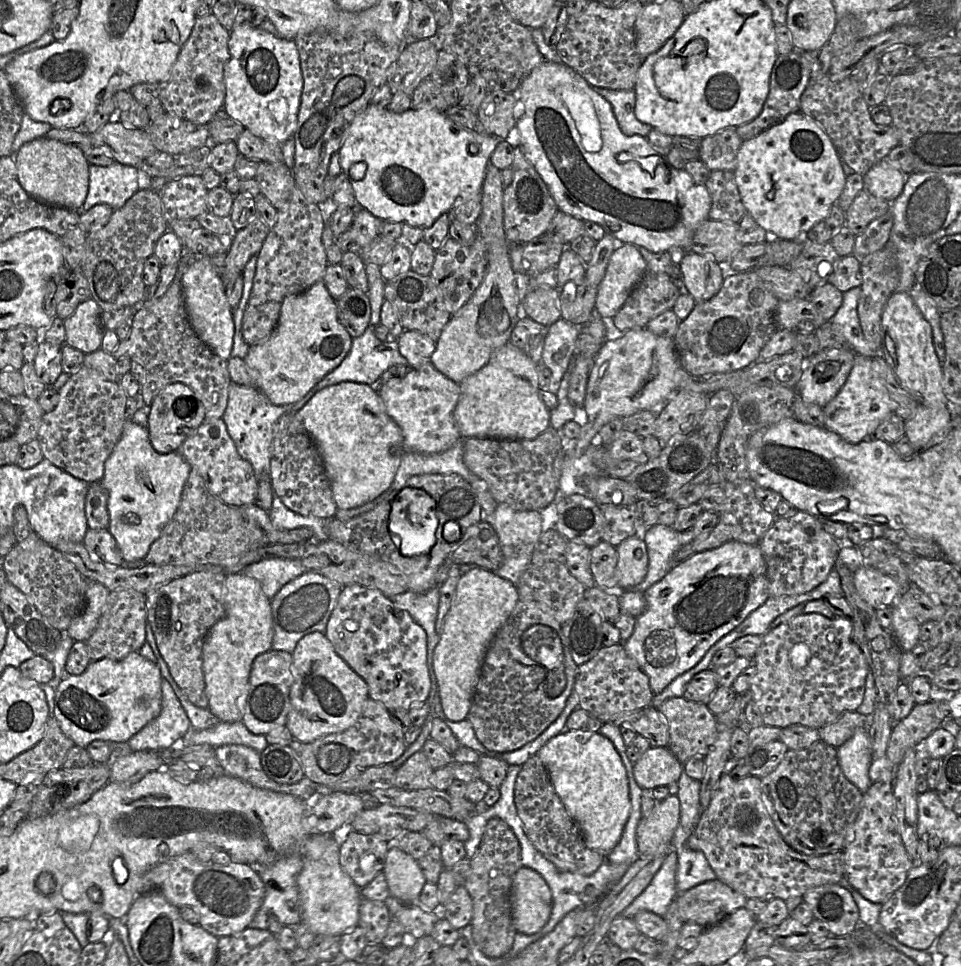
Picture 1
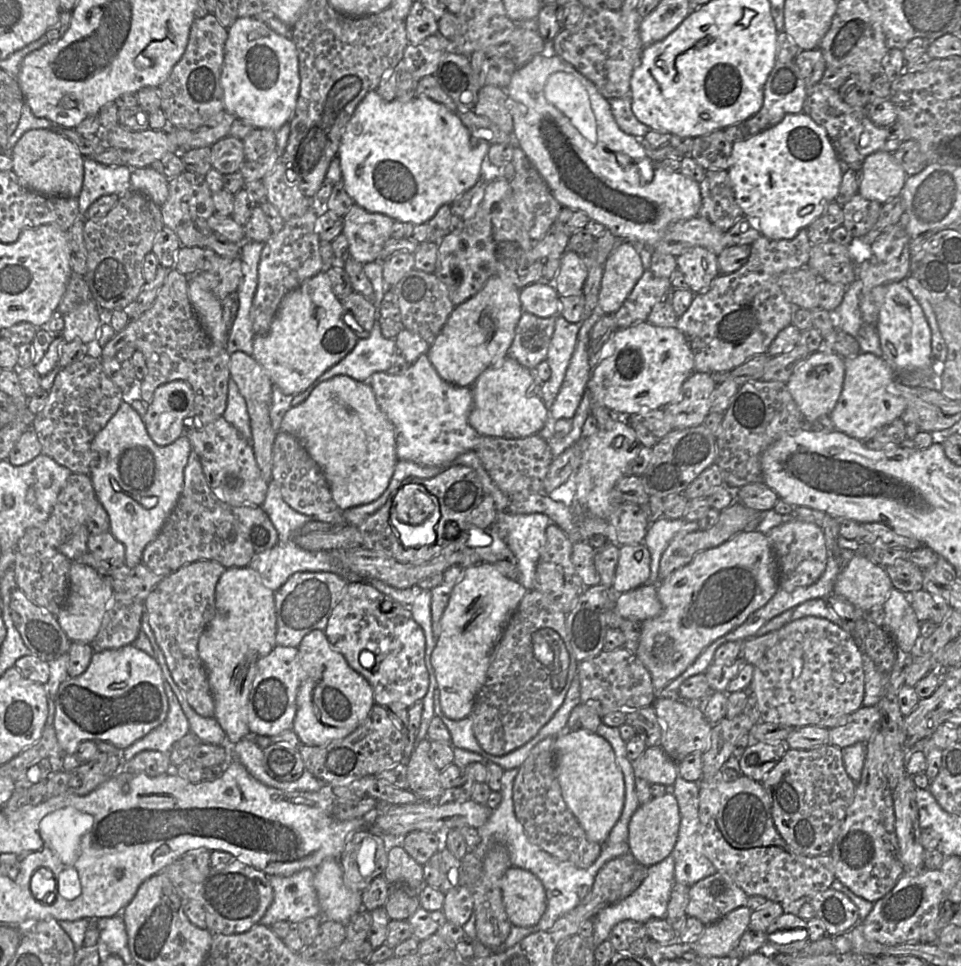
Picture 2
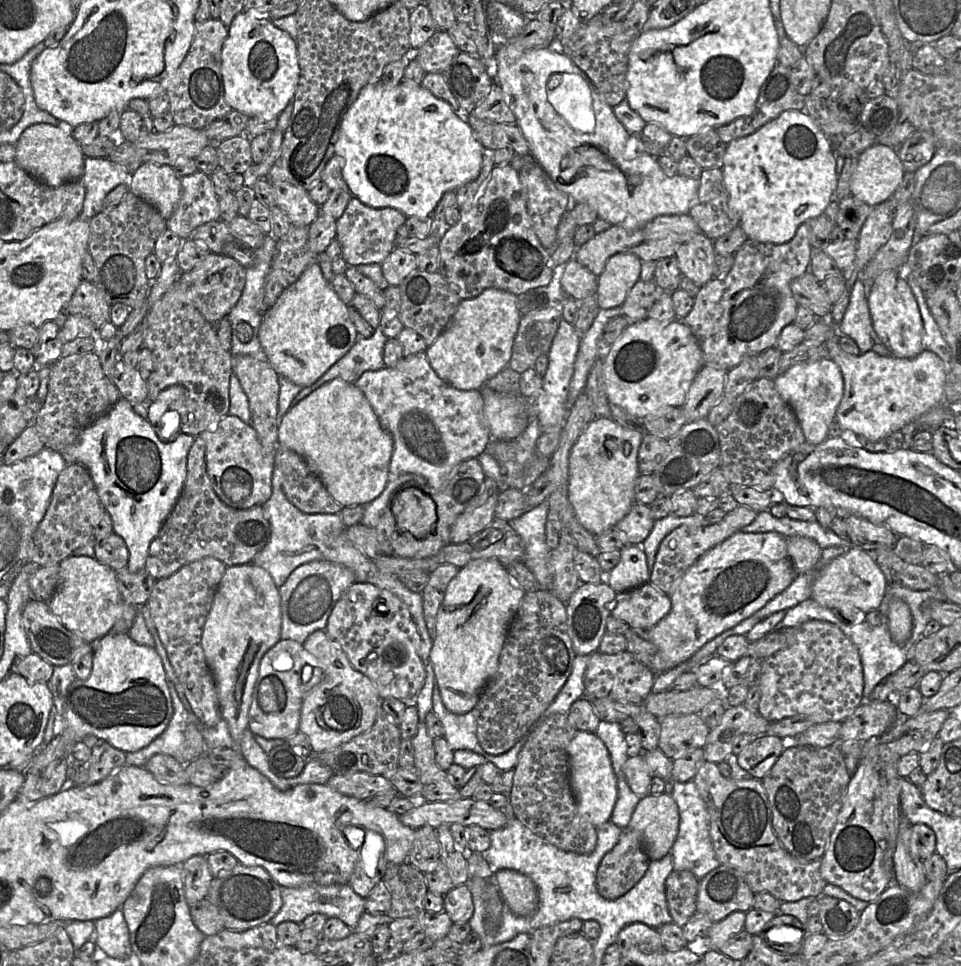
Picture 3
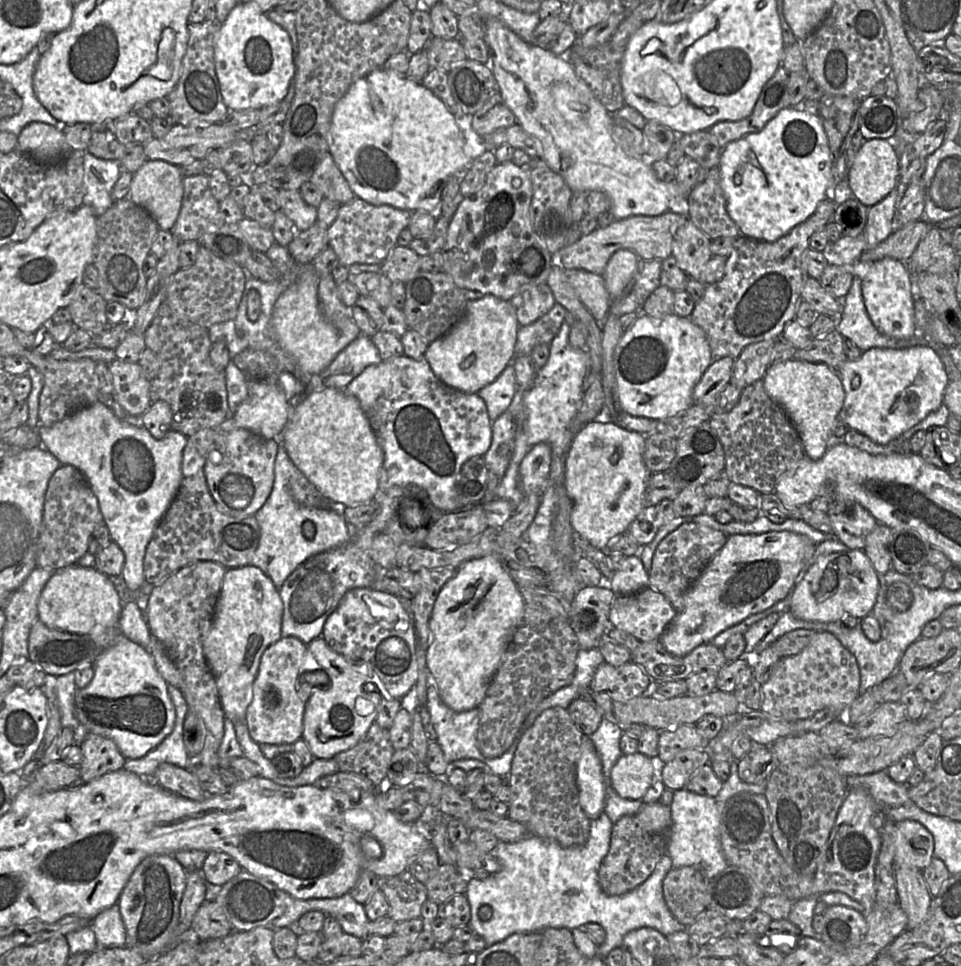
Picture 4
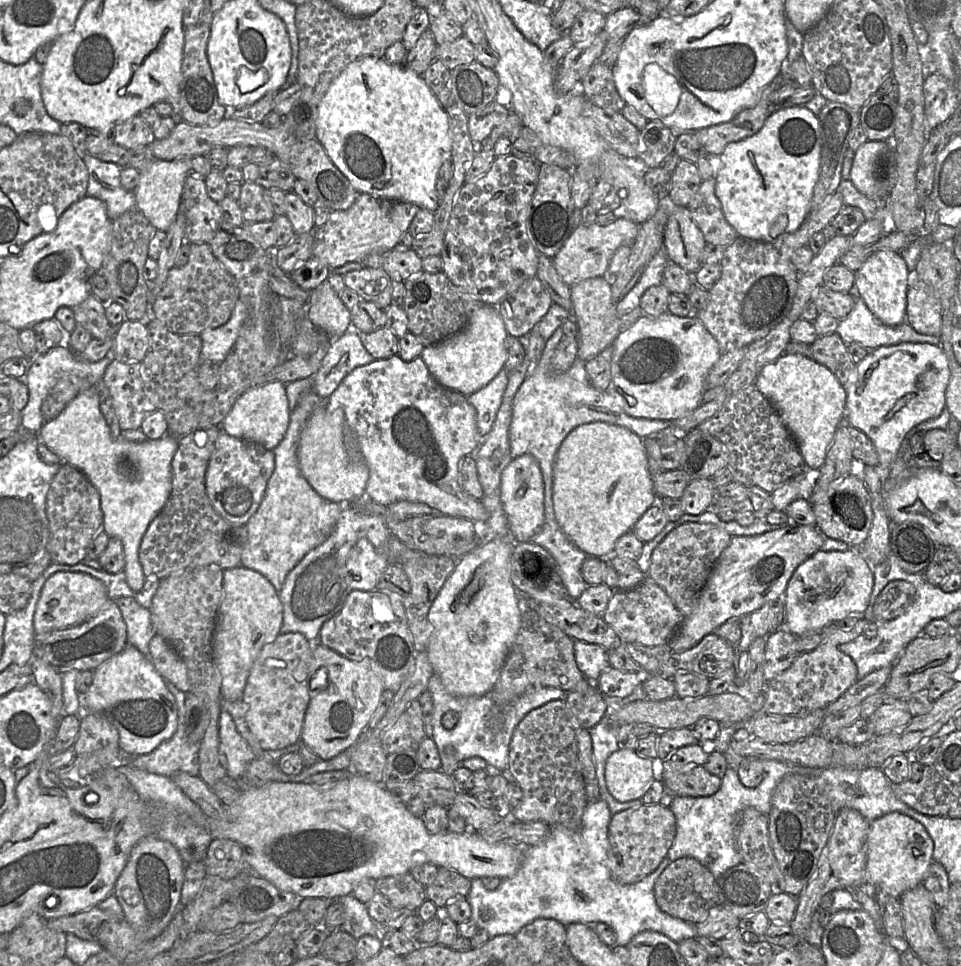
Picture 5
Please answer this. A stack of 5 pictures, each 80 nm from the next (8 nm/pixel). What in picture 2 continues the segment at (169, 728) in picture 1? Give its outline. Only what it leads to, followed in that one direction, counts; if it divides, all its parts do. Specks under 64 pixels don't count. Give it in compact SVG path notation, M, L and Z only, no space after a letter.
M164 678L164 690L168 698L168 706L169 706L166 719L161 725L151 730L143 738L137 740L128 748L123 750L121 754L123 761L131 760L136 754L146 750L159 751L161 753L169 753L172 746L182 737L184 737L188 732L190 732L190 725L188 719L184 714L181 705L176 695L174 694L170 684L165 680L165 678Z

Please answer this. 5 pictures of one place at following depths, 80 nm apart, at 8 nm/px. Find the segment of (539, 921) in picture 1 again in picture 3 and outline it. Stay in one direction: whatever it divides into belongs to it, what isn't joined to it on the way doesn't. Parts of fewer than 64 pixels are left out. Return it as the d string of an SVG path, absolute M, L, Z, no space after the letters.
M502 869L495 873L497 885L504 905L518 916L532 916L539 905L539 897L535 883L527 875Z

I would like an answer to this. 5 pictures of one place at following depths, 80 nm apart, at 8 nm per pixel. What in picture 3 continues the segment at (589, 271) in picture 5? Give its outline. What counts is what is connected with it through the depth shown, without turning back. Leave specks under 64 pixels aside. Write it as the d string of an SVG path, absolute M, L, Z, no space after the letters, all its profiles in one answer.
M689 214L658 216L637 230L612 225L608 230L597 233L592 239L577 247L574 258L590 272L599 276L608 259L616 253L632 253L641 261L658 261L675 256L677 248L697 233L702 232Z

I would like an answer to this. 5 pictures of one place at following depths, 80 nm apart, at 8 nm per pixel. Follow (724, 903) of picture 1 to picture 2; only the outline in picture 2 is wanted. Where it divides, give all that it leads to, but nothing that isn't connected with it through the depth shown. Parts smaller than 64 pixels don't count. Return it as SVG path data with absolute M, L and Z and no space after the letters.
M717 871L692 886L689 891L688 917L708 925L731 911L748 906L749 897L726 872Z

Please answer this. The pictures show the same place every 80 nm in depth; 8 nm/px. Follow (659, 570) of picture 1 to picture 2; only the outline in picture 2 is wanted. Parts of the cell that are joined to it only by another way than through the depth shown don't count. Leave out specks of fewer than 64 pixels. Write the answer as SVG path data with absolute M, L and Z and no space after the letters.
M660 518L650 524L643 544L650 553L650 576L645 584L658 585L660 559L669 543L679 533L689 533L699 530L697 521L686 521L683 518L670 520Z

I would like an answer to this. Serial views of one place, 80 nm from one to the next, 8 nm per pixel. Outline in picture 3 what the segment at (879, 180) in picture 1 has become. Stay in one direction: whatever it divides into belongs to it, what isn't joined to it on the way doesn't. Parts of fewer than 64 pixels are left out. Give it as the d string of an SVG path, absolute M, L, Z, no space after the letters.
M875 144L858 158L851 179L851 194L875 207L893 196L904 173L897 149Z

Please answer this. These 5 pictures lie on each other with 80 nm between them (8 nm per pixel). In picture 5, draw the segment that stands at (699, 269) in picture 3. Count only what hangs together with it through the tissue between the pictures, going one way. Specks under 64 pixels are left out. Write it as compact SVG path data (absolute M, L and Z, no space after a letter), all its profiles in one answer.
M672 205L664 230L663 250L669 261L694 275L702 266L706 241L685 206Z

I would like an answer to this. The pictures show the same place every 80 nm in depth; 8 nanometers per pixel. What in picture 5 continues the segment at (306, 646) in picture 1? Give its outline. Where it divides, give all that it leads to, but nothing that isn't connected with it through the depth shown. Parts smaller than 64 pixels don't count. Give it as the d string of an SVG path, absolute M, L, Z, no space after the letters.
M313 642L316 661L326 669L328 684L323 690L314 690L305 713L301 741L322 760L329 760L354 746L374 715L384 686L369 659L353 661L335 650Z

